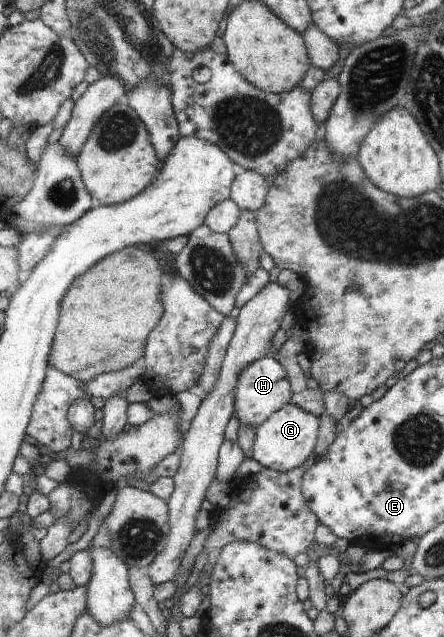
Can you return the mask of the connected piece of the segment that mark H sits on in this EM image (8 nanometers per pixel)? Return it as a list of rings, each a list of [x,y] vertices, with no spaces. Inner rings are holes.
[[[268,355],[247,365],[240,372],[235,389],[233,416],[238,419],[240,425],[252,426],[256,430],[267,422],[272,414],[287,406],[294,394],[287,368],[274,355]]]

